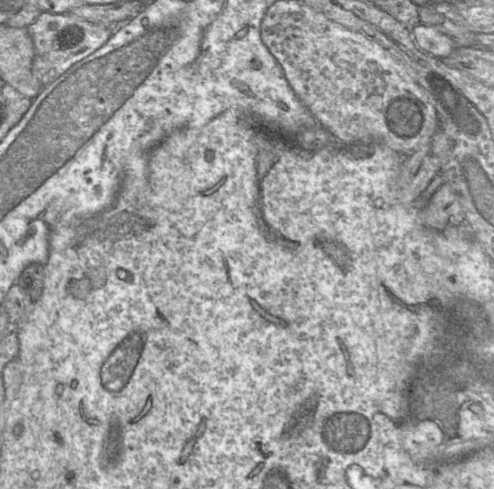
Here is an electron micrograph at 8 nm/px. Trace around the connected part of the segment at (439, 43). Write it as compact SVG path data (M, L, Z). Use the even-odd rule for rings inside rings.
M419 23L411 27L417 45L430 55L445 59L457 47L452 37L433 25Z

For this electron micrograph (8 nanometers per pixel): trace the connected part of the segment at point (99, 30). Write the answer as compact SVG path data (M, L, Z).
M42 12L26 28L35 47L32 72L43 87L54 82L72 65L104 45L114 31L112 27L94 24L68 13L54 14L49 12Z

